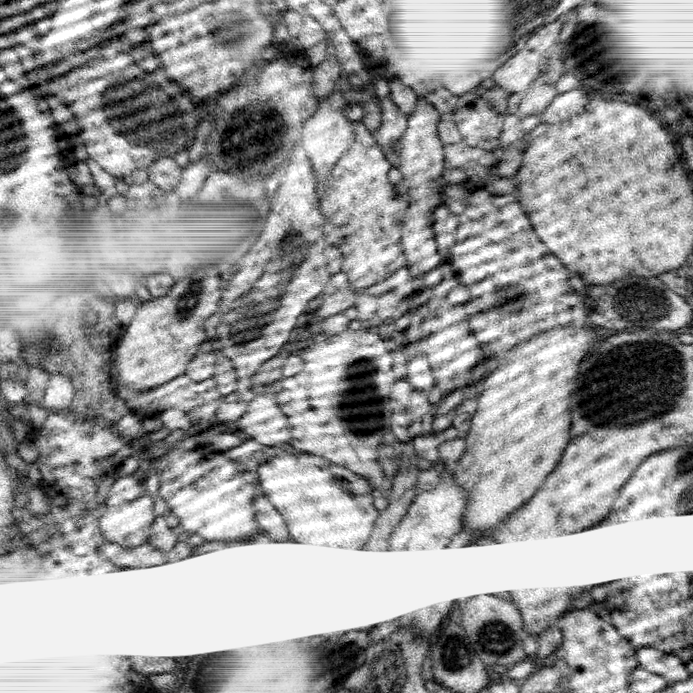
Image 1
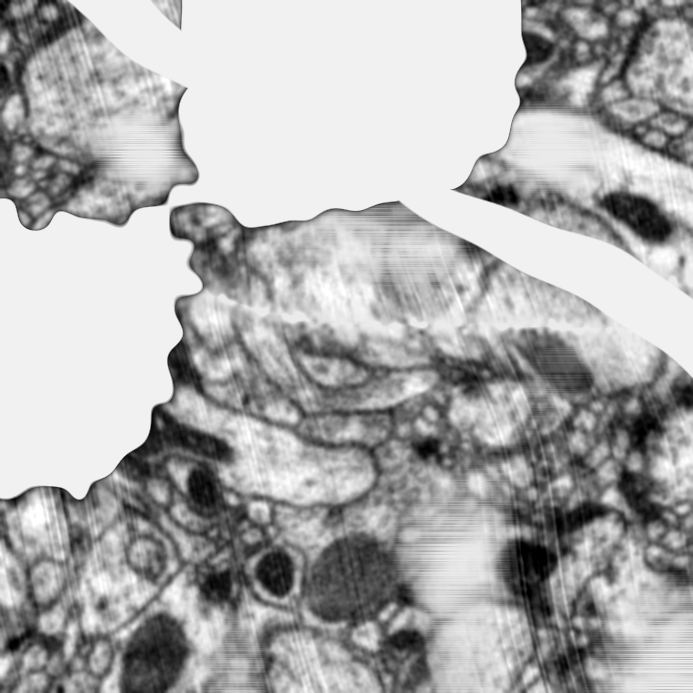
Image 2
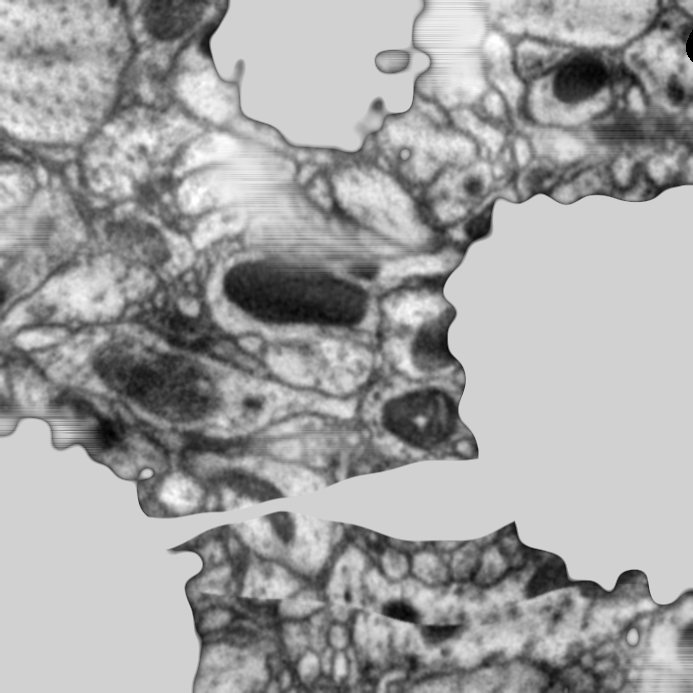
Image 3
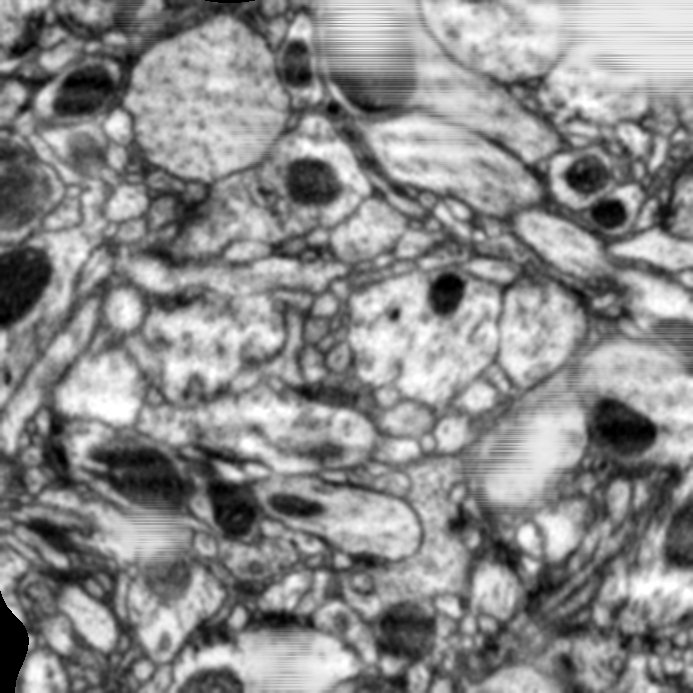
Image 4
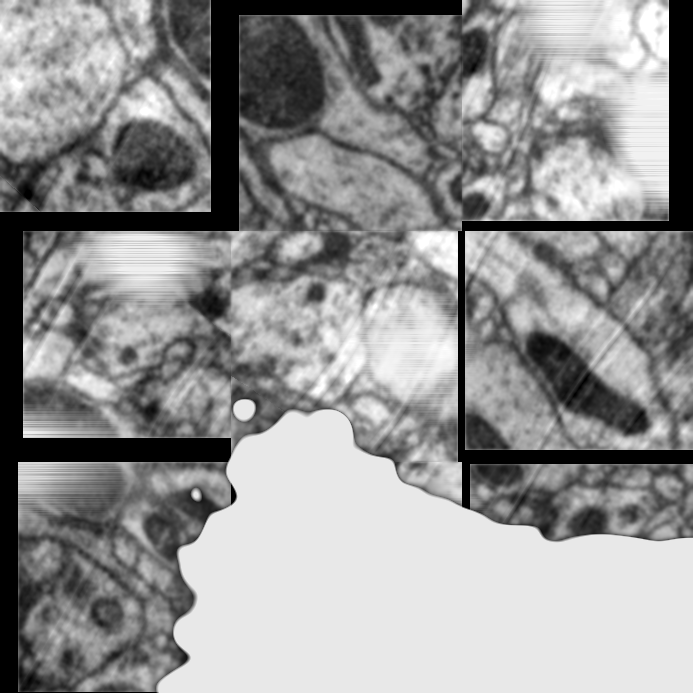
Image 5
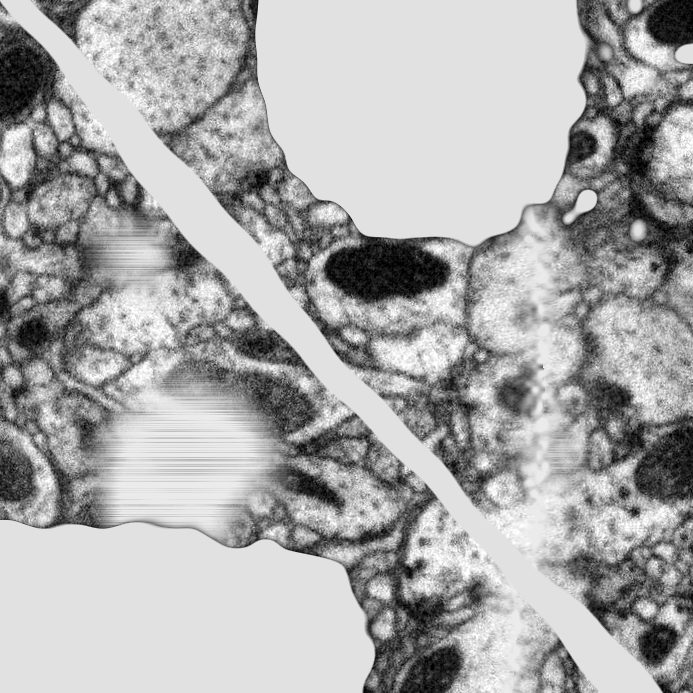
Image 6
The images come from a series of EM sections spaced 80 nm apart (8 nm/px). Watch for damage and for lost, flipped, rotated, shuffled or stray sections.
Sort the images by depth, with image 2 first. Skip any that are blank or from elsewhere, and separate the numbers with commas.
2, 5, 4, 1, 6, 3

